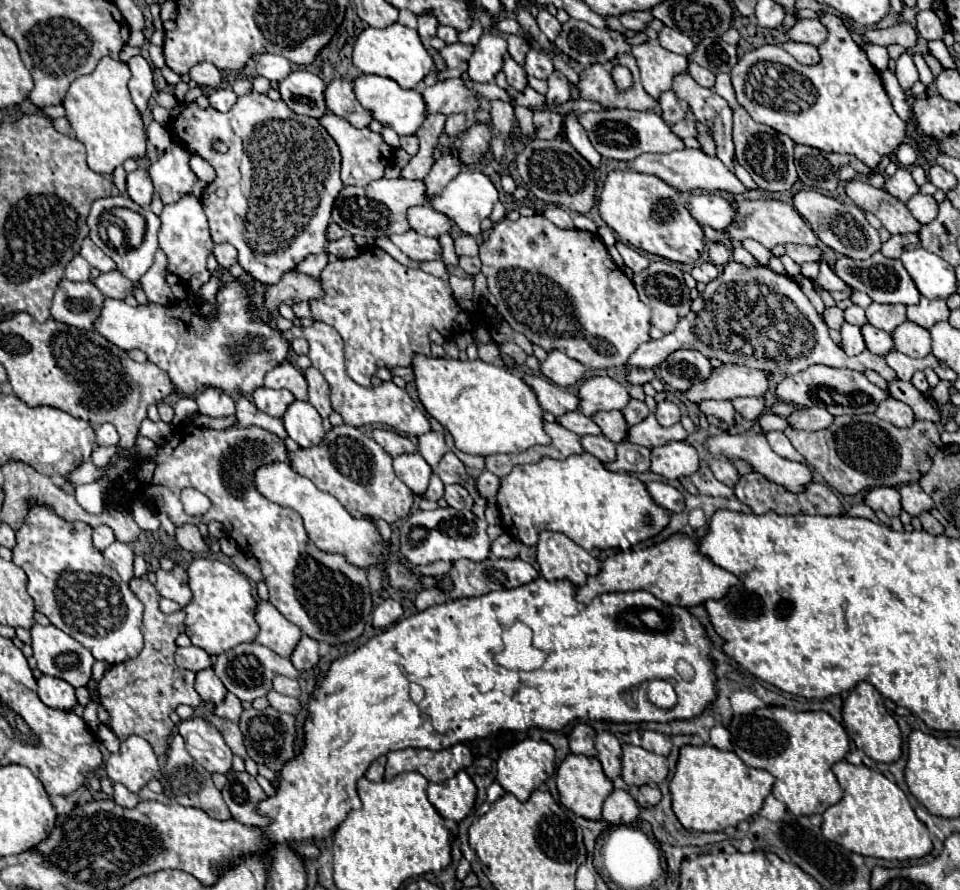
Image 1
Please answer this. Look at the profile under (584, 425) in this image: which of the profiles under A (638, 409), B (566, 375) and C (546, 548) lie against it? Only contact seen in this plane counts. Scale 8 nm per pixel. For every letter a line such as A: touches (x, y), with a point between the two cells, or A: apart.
A: apart
B: apart
C: apart

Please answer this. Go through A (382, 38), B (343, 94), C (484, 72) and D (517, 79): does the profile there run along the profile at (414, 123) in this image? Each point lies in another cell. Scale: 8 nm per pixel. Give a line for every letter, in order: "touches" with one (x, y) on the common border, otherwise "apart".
A: touches (391, 79)
B: touches (359, 101)
C: apart
D: apart

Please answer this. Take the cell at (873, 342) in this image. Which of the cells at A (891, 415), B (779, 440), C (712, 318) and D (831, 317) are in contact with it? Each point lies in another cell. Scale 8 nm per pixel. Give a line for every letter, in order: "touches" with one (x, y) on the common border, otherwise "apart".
A: apart
B: apart
C: touches (874, 353)
D: apart

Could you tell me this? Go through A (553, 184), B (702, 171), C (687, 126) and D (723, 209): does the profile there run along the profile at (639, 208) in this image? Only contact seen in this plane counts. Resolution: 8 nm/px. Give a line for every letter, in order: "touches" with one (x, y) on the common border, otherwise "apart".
A: touches (596, 196)
B: touches (659, 179)
C: apart
D: touches (689, 212)

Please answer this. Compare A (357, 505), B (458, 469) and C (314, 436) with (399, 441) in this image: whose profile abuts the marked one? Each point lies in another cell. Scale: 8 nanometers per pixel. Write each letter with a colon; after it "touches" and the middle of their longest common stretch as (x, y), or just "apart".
A: touches (380, 446)
B: apart
C: apart

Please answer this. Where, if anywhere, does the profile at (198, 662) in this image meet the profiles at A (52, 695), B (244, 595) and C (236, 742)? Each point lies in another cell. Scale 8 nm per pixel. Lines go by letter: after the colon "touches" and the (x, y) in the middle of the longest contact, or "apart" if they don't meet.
A: apart
B: touches (203, 649)
C: apart

